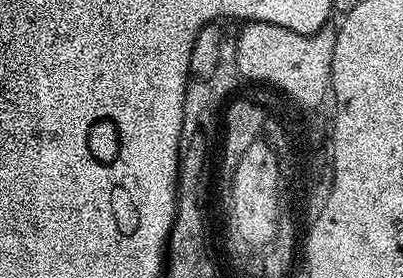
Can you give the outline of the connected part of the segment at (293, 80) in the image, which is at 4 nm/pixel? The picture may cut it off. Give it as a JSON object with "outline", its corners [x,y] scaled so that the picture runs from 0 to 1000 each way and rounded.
{"outline":[[[640,79],[605,104],[593,201],[598,245],[628,295],[702,327],[722,324],[752,367],[777,374],[799,345],[797,331],[819,327],[834,129],[834,104],[816,86],[782,119],[747,122],[697,101],[695,90]]]}

